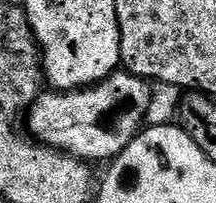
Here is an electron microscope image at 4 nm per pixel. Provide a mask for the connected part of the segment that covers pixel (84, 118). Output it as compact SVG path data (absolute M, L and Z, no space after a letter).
M124 70L112 72L106 80L75 92L45 90L29 107L27 132L38 144L79 160L112 162L146 127L151 94L150 81Z

